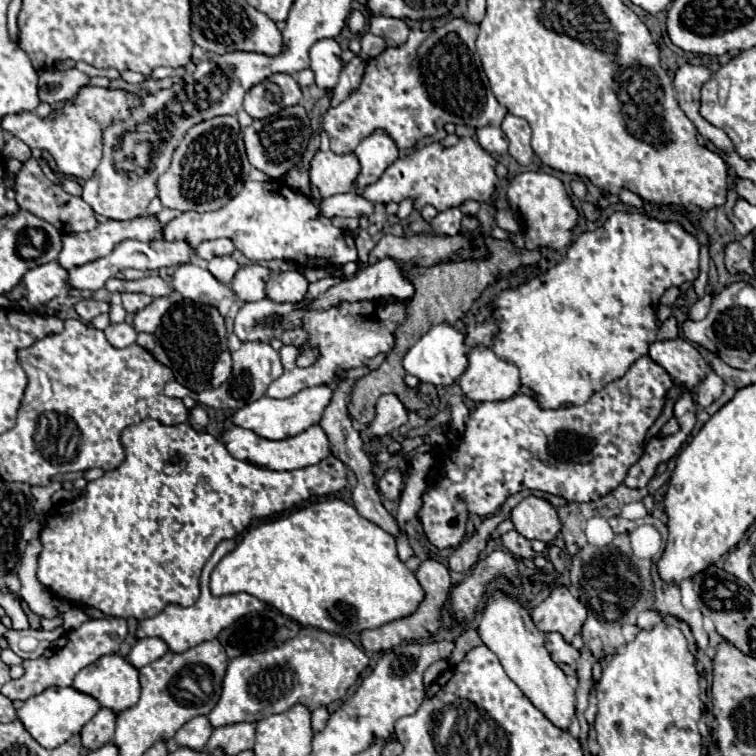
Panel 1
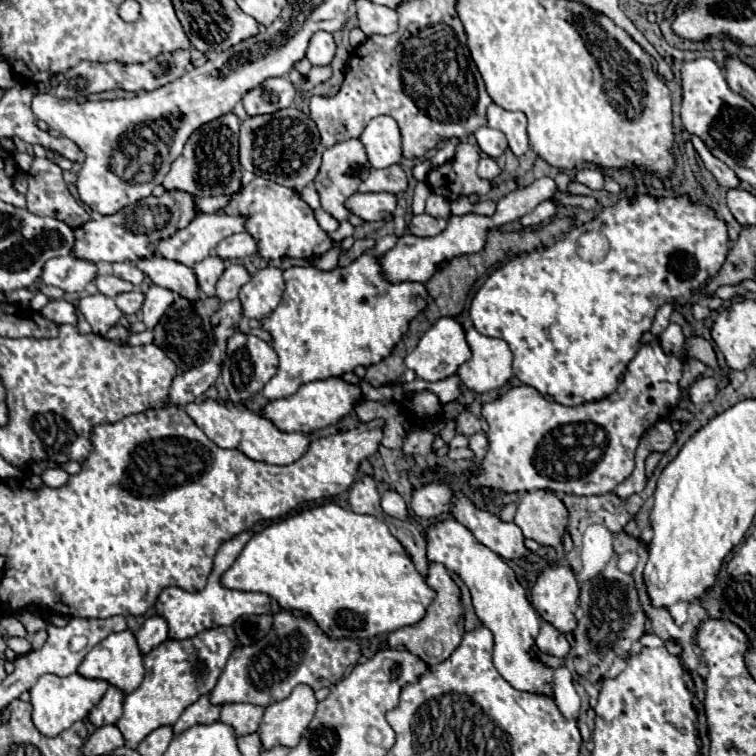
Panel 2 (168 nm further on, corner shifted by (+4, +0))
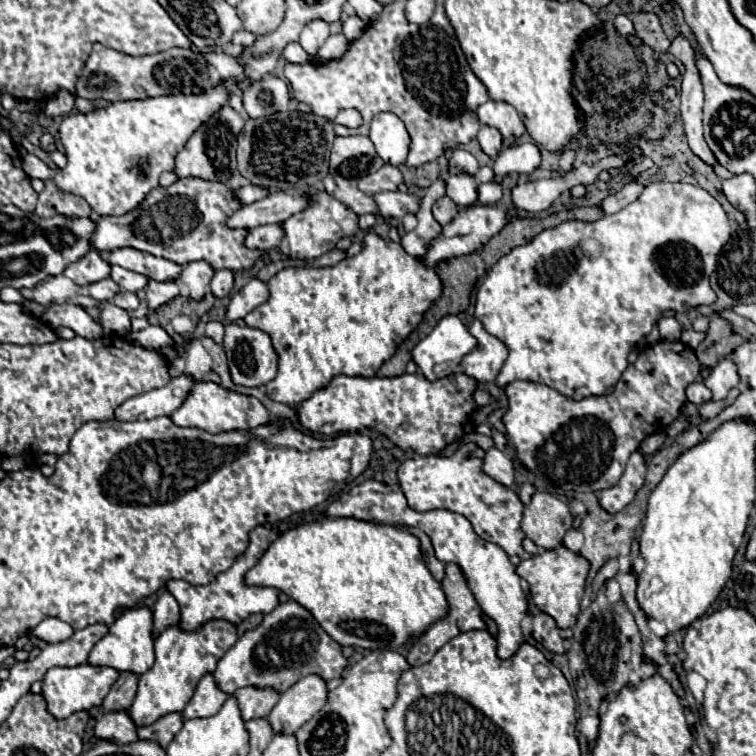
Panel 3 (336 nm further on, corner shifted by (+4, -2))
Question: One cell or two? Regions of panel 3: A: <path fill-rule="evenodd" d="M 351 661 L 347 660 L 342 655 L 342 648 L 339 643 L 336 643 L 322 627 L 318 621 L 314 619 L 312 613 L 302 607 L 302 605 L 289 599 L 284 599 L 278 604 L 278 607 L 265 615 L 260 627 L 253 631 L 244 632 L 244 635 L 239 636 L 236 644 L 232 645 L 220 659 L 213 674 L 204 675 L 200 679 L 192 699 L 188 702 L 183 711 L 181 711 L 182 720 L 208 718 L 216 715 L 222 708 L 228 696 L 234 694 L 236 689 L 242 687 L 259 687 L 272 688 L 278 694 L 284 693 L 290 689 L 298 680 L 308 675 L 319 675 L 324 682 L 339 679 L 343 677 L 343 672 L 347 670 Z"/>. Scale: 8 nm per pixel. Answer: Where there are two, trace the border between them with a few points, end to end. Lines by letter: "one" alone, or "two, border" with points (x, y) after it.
A: two, border (213, 674), (215, 684), (229, 695)

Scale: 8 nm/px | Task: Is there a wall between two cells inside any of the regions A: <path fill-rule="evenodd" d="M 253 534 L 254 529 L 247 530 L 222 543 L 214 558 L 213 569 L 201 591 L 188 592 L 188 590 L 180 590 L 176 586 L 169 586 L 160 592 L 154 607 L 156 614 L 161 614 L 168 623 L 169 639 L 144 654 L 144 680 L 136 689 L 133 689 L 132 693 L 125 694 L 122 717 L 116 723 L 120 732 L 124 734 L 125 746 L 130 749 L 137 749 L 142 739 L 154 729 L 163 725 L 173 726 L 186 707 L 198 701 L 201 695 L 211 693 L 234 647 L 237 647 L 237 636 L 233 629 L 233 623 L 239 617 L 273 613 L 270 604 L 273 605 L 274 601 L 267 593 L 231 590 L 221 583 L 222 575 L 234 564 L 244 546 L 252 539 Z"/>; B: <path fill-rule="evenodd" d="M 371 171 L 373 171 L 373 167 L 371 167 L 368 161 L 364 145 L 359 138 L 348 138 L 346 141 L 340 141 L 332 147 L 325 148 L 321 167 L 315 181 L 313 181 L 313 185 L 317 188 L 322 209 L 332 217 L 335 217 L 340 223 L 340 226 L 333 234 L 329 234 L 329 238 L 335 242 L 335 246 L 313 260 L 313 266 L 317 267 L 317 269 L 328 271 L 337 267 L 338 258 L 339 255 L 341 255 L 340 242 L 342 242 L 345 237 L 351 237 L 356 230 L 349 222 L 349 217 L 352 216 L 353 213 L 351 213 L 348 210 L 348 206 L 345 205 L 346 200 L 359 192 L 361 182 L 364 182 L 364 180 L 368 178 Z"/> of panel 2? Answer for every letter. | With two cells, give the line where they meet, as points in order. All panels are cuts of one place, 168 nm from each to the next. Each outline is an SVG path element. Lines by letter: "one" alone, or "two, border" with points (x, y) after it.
A: two, border (232, 626), (215, 625), (205, 628), (188, 638), (169, 639)
B: one

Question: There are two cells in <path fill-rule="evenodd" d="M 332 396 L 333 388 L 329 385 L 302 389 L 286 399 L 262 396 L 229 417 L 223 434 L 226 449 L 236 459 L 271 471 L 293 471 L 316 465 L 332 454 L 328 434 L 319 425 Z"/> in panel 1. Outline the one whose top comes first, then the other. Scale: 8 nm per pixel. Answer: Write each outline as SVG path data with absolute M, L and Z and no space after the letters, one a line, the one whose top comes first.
M318 385L302 389L296 395L286 399L271 399L271 397L262 396L261 399L235 410L229 417L227 425L249 429L256 433L258 437L270 441L288 439L288 437L294 437L294 435L302 433L312 425L319 424L320 418L322 418L327 405L330 404L332 396L333 388L329 385Z
M319 424L312 425L308 429L288 437L288 439L281 439L279 441L270 441L263 437L258 437L249 429L243 429L237 426L228 426L223 434L223 441L232 457L263 467L263 469L270 469L271 471L293 471L309 467L309 465L316 465L332 454L331 441L328 434Z

